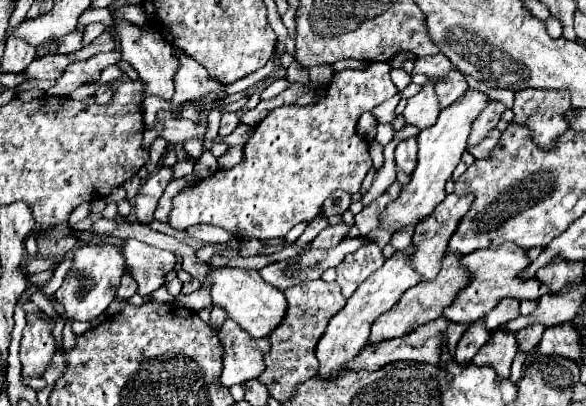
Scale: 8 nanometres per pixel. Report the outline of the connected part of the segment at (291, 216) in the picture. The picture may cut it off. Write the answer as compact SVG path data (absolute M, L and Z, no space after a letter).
M377 62L367 70L343 70L333 76L325 96L311 106L281 106L271 110L263 122L255 128L255 134L245 144L245 158L229 170L217 170L213 176L201 180L195 186L185 188L173 198L173 212L169 224L177 230L187 230L195 224L213 224L231 232L237 238L283 238L295 224L311 222L323 202L335 192L345 190L355 194L361 190L361 182L371 168L369 146L357 136L357 120L363 112L389 100L399 90L389 78L389 64Z

